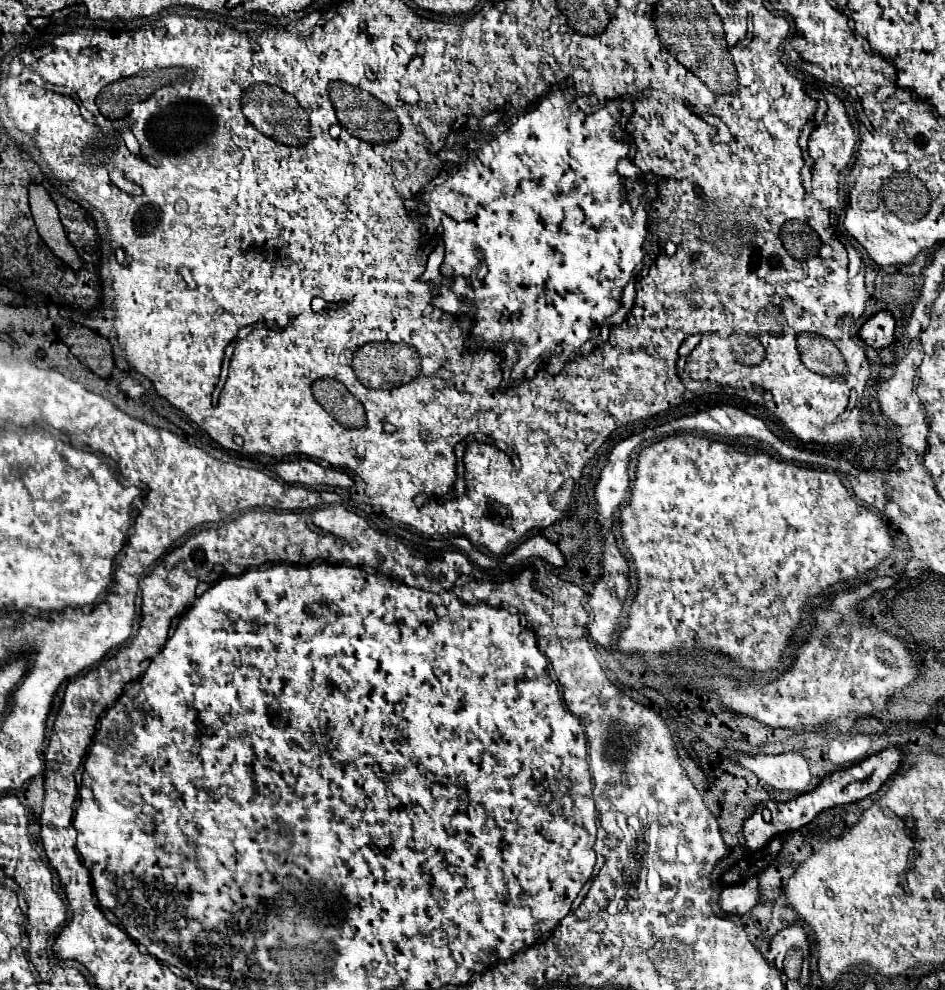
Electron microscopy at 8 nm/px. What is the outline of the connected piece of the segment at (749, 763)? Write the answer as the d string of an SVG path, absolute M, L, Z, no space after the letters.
M784 752L778 756L742 754L737 758L737 762L746 766L748 770L752 770L760 780L768 782L778 792L794 790L792 786L800 788L794 792L806 792L808 790L810 770L808 770L806 758L800 752Z

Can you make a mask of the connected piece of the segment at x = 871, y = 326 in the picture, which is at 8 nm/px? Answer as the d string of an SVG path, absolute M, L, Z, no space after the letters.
M882 310L874 314L858 332L860 340L872 348L886 348L894 342L894 318L890 312Z

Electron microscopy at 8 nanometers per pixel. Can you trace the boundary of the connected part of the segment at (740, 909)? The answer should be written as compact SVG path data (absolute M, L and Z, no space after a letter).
M750 878L744 884L724 888L720 894L720 906L728 914L746 914L758 904L758 898L760 898L758 878Z

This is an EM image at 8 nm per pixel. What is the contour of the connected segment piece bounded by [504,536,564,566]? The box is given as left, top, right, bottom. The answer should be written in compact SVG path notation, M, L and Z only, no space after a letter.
M532 536L532 538L528 538L528 540L522 542L516 550L512 550L512 552L504 558L504 562L514 564L514 562L524 560L524 558L530 558L530 556L544 558L544 560L550 562L552 566L564 566L564 560L562 560L562 554L560 554L558 546L552 544L550 540L546 540L544 536Z

